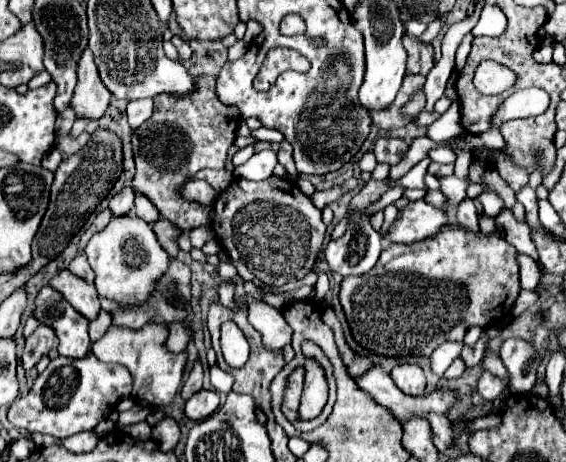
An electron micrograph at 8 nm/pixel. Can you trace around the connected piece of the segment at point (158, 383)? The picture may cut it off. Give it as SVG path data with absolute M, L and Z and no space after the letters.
M147 322L141 330L129 330L125 326L109 326L103 338L93 342L91 352L105 364L125 366L133 376L131 398L137 404L145 404L155 410L173 402L181 386L183 370L187 364L187 350L173 354L165 348L167 336L169 336L169 330L167 330L167 324L163 322Z

